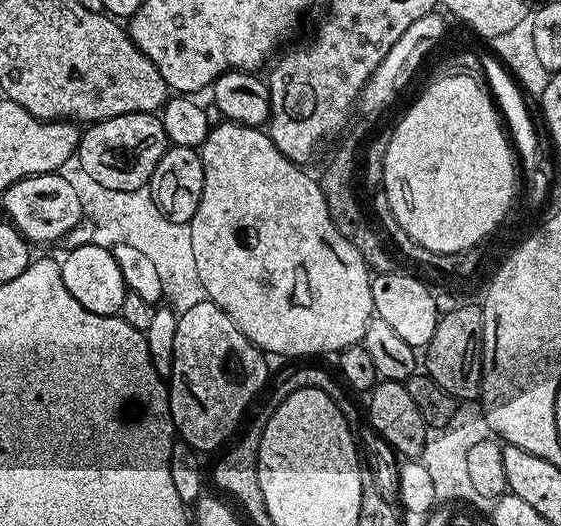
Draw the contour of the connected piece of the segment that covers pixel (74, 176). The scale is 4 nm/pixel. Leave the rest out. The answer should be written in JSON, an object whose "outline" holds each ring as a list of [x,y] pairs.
{"outline":[[[78,156],[65,159],[59,169],[65,183],[73,186],[77,199],[81,199],[83,216],[88,217],[95,225],[96,238],[102,244],[112,247],[125,243],[150,258],[157,267],[161,277],[161,287],[166,304],[176,314],[189,311],[189,307],[197,307],[197,303],[207,300],[207,292],[201,283],[201,275],[197,275],[197,262],[193,260],[193,235],[190,224],[172,223],[151,198],[150,188],[137,191],[109,191],[109,187],[101,187],[97,179],[92,179],[81,167]]]}

